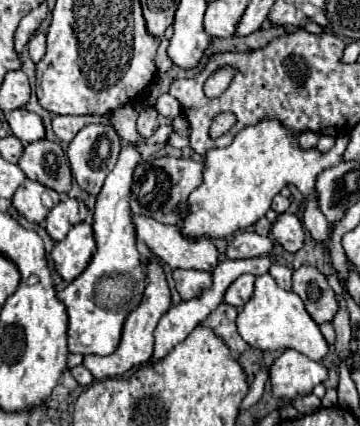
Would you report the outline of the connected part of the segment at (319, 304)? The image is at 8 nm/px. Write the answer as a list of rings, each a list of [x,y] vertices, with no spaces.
[[[299,267],[293,271],[293,291],[305,303],[307,313],[317,325],[333,321],[339,303],[325,275],[315,267]]]

